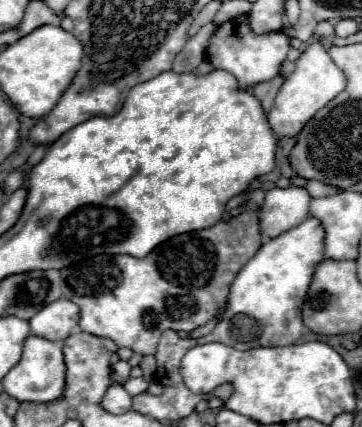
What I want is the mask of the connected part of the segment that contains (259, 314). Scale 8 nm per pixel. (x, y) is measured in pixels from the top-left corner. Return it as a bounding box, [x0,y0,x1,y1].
[199,216,325,350]

